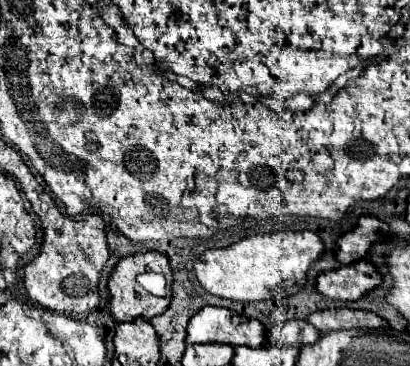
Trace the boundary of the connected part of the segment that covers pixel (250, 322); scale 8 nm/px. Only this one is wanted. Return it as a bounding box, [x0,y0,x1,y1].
[188,307,268,347]

